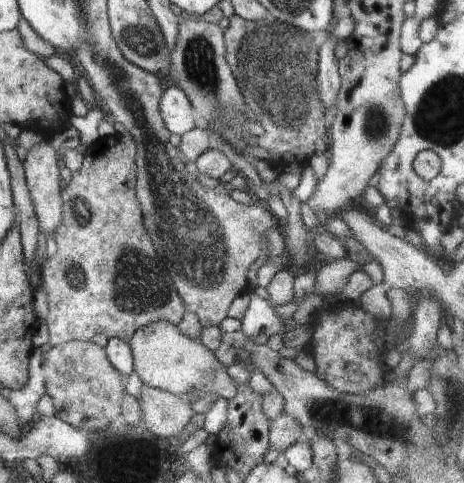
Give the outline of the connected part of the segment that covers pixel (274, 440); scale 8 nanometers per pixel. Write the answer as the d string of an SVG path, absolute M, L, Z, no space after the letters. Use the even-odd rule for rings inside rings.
M284 412L270 423L270 449L284 452L296 442L308 437L308 432L298 420Z

